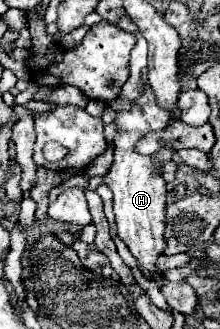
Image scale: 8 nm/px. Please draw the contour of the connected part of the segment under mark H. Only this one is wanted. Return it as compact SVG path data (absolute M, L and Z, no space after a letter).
M147 67L142 69L141 82L143 90L141 94L131 102L129 110L119 110L117 112L117 134L113 138L115 146L115 160L107 176L103 178L91 178L89 188L97 188L101 182L105 182L111 192L113 192L113 212L115 212L115 224L117 224L117 234L119 238L127 244L129 252L137 258L137 262L143 266L143 270L157 272L155 260L165 248L163 240L163 228L165 228L165 202L167 202L167 184L161 176L161 166L173 158L173 150L169 146L163 146L163 150L143 156L135 150L137 142L147 136L149 132L157 132L169 126L173 112L167 108L161 108L157 104L157 98L153 94L153 88L149 86L147 80Z

